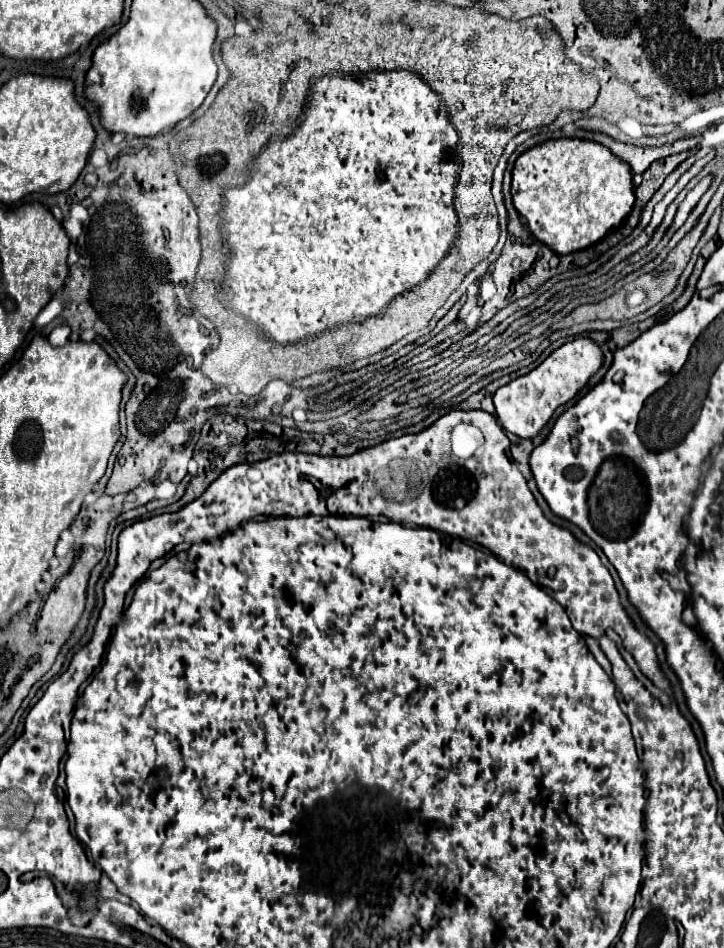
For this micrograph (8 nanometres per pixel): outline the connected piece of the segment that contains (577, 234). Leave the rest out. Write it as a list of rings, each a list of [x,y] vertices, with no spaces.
[[[576,137],[550,139],[516,159],[512,199],[532,235],[552,251],[566,255],[594,245],[630,213],[634,205],[632,171],[600,143]]]

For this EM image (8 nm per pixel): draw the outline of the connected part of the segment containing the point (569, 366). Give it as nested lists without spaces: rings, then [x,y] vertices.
[[[578,337],[574,341],[564,343],[556,351],[552,351],[536,369],[532,369],[528,375],[516,377],[514,381],[502,385],[494,393],[494,405],[496,405],[496,417],[500,419],[500,425],[522,437],[522,439],[532,439],[536,437],[554,411],[562,405],[566,405],[570,399],[578,395],[582,387],[590,381],[592,375],[598,373],[598,369],[604,365],[604,353],[602,347],[592,341],[590,337]]]

